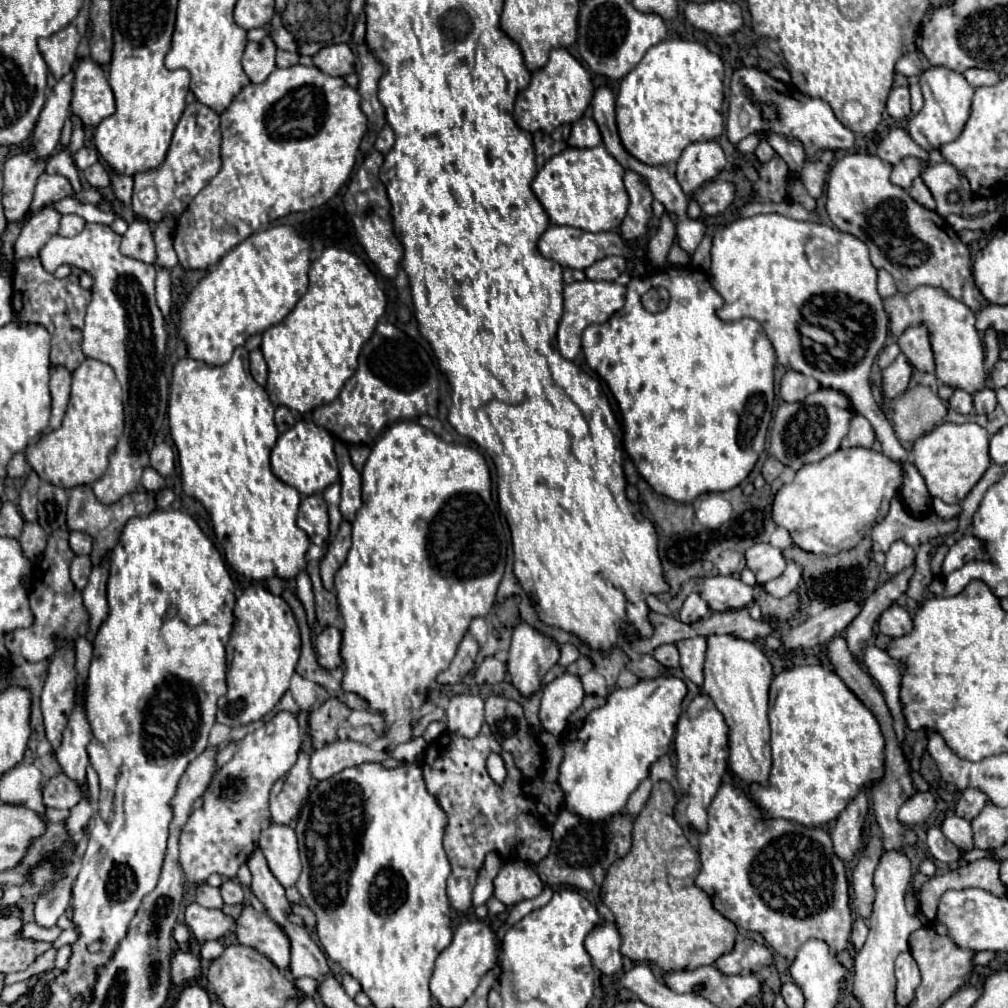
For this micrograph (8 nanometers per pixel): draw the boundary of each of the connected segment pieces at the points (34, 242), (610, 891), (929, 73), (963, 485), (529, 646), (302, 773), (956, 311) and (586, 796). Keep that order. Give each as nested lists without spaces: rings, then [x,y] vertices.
[[[53,202],[45,204],[43,210],[33,214],[25,224],[15,242],[15,258],[35,258],[51,236],[59,232],[61,214],[53,208]]]
[[[655,782],[649,804],[635,818],[633,846],[625,858],[611,864],[600,894],[615,916],[623,938],[623,956],[633,962],[655,962],[663,970],[695,970],[733,950],[737,926],[711,906],[711,898],[693,880],[669,876],[665,858],[677,844],[689,844],[685,830],[673,816],[675,804],[677,798],[669,782]]]
[[[933,66],[933,68],[923,70],[919,76],[919,86],[923,92],[923,108],[919,110],[919,114],[915,114],[911,118],[909,136],[921,148],[933,150],[947,142],[953,142],[961,134],[961,130],[969,118],[975,88],[963,78],[961,72],[955,72],[947,66]]]
[[[945,422],[941,426],[937,426],[935,430],[931,430],[929,434],[921,436],[915,442],[913,452],[915,452],[915,468],[923,476],[929,494],[933,498],[941,498],[945,504],[959,504],[971,492],[971,488],[981,480],[981,476],[985,474],[985,470],[991,464],[991,458],[989,458],[989,432],[979,424],[949,424],[949,422]]]
[[[525,622],[517,624],[513,628],[507,660],[511,682],[523,696],[531,696],[539,690],[541,678],[553,664],[557,664],[559,656],[559,644],[553,638],[541,634]]]
[[[299,750],[299,760],[287,772],[281,792],[277,796],[271,794],[271,798],[269,798],[269,808],[271,808],[273,822],[289,824],[299,814],[301,802],[309,794],[309,784],[311,784],[309,754],[305,750]]]
[[[919,286],[911,290],[909,294],[895,294],[891,298],[883,300],[885,312],[889,314],[889,330],[891,334],[899,336],[905,328],[923,324],[929,330],[931,350],[937,366],[937,380],[951,388],[963,388],[969,394],[977,392],[985,386],[985,350],[983,342],[975,330],[975,314],[959,300],[951,298],[949,294],[943,294],[943,290],[933,286]]]
[[[677,676],[641,678],[631,688],[615,688],[607,704],[587,716],[581,730],[565,734],[565,756],[559,768],[565,808],[587,820],[605,820],[621,812],[631,792],[649,776],[651,764],[667,754],[685,694],[687,684]]]

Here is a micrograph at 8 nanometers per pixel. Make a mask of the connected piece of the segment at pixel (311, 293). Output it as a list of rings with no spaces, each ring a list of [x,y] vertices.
[[[331,246],[323,250],[323,254],[311,262],[309,268],[309,288],[307,294],[299,298],[295,308],[287,314],[287,318],[269,330],[263,332],[263,358],[267,362],[268,377],[265,385],[271,402],[275,406],[287,406],[297,412],[309,412],[321,404],[333,402],[343,384],[351,378],[357,368],[357,358],[363,344],[371,338],[377,320],[385,312],[385,294],[377,286],[375,274],[367,268],[367,264],[347,250]]]

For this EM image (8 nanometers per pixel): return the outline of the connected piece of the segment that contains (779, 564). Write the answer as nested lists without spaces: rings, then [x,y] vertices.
[[[755,544],[745,552],[747,568],[757,576],[757,584],[777,578],[785,570],[785,558],[779,548],[771,544]]]

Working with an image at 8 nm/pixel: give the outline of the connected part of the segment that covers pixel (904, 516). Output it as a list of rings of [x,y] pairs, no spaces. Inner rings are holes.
[[[893,498],[887,518],[879,522],[871,532],[873,552],[887,552],[895,540],[903,540],[909,546],[917,548],[923,542],[951,534],[955,530],[957,530],[957,518],[939,520],[935,514],[927,518],[915,518],[907,514],[907,510],[897,498]]]

